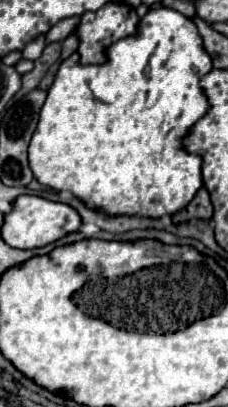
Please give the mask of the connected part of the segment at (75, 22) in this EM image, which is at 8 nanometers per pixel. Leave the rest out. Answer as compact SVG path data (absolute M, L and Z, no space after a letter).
M71 17L59 21L45 35L46 43L63 41L80 23L80 17Z

